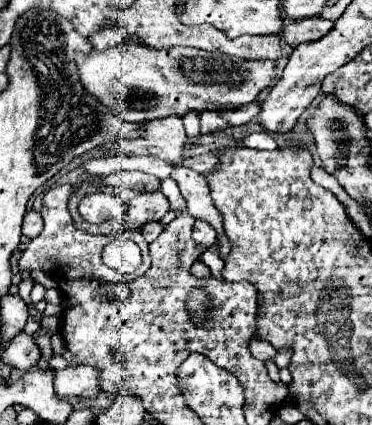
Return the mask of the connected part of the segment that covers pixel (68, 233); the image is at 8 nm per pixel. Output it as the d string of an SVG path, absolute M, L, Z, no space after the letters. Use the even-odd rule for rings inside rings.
M57 185L51 187L45 195L43 195L43 207L41 207L41 217L45 221L45 229L41 231L41 235L37 235L35 239L31 239L31 243L27 245L27 249L23 251L23 257L19 259L19 271L47 271L55 277L63 277L63 279L99 279L103 283L109 281L123 281L129 283L137 277L141 277L149 267L151 267L151 257L149 257L149 243L145 241L141 229L129 229L129 232L119 233L114 237L105 237L105 235L91 235L85 233L81 229L77 229L73 225L73 219L67 211L67 201L73 193L73 185ZM117 237L125 237L125 239L133 239L139 247L141 247L141 255L143 255L143 263L137 267L135 273L131 275L113 275L113 269L103 265L101 261L101 251L105 247L105 241L113 241Z

